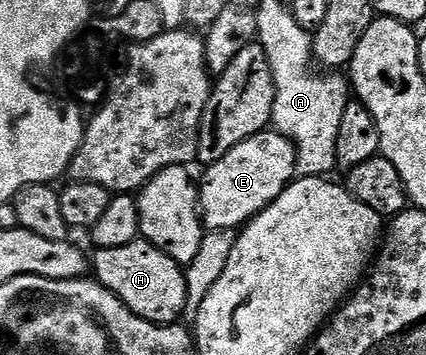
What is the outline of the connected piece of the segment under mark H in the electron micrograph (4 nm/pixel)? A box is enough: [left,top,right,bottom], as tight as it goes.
[93,240,187,326]

